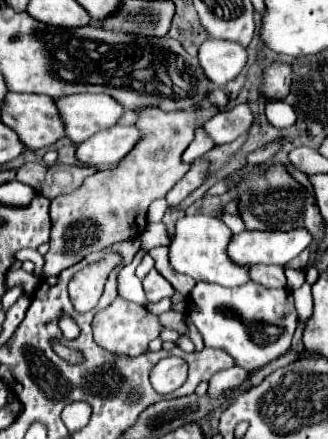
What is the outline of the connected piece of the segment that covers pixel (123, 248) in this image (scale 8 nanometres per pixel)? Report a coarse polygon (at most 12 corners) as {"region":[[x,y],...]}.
{"region":[[126,241],[110,247],[122,257],[122,267],[134,259],[140,241]]}

